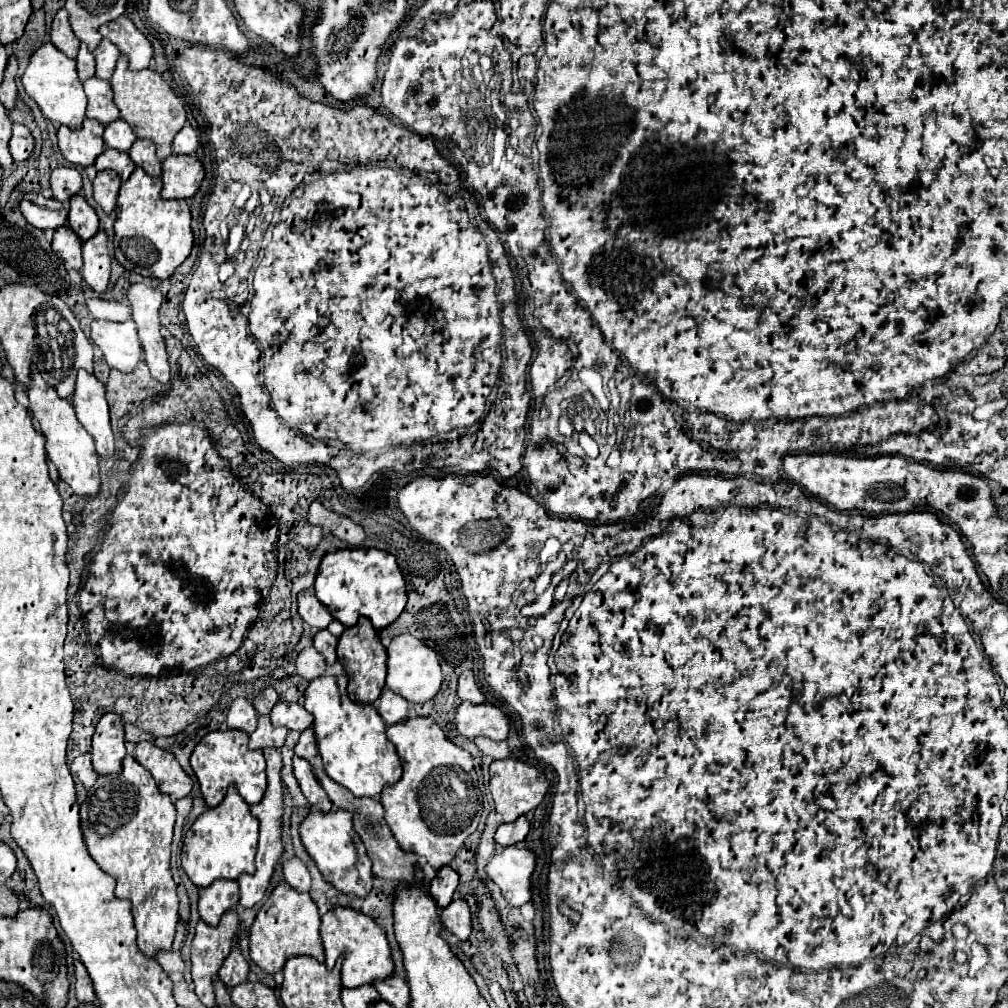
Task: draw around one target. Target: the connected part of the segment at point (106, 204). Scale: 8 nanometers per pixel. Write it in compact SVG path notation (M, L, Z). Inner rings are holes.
M113 170L97 172L93 180L93 198L103 208L105 214L111 214L115 210L119 186L121 186L121 178Z

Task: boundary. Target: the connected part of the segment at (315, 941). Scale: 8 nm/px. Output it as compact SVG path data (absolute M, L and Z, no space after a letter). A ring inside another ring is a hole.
M281 882L267 902L261 906L255 922L249 930L249 954L251 960L265 970L267 974L275 974L283 968L283 964L293 956L311 956L317 962L323 962L321 938L319 938L319 910L311 900L309 892L297 892L287 882Z

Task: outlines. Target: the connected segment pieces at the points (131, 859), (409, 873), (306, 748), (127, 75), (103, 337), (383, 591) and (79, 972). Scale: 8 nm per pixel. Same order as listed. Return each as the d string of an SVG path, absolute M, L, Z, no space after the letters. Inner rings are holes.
M129 754L123 760L123 772L117 776L99 776L93 790L89 790L81 802L81 830L85 836L87 852L105 874L111 874L117 880L115 896L131 900L137 928L137 948L149 958L161 950L171 950L175 926L179 920L179 898L175 894L175 882L169 870L173 824L175 806L171 798L159 792L153 776Z
M321 766L315 768L315 776L317 780L321 782L321 786L325 788L325 792L329 794L331 802L337 806L337 808L345 808L353 814L353 826L355 826L355 832L361 836L365 848L367 848L367 856L371 858L373 862L373 874L375 876L381 876L385 880L413 880L413 866L423 866L423 860L413 854L413 852L405 852L399 848L397 840L393 838L385 818L383 818L383 806L377 798L353 798L353 794L349 794L349 790L345 790L343 786L337 786L337 782L333 782L325 770Z
M309 726L307 730L301 732L299 736L299 742L295 744L295 754L305 758L305 760L311 760L313 756L317 756L317 742L315 742L315 736L313 736L313 728Z
M121 54L117 60L115 74L111 76L113 100L121 112L121 118L131 126L137 138L147 138L157 146L157 158L165 160L171 154L171 140L173 136L185 126L185 108L181 100L171 92L169 84L151 68L141 72L131 72L127 68L127 58Z
M133 320L91 322L91 340L101 348L105 362L121 372L131 372L141 360L141 344L137 338L137 326Z
M347 548L327 552L317 572L315 596L343 626L353 626L359 616L367 616L377 630L397 620L407 604L405 578L397 566L397 560L387 550L379 548Z
M75 960L73 962L75 966L75 996L79 1002L95 1002L95 992L93 992L93 984L91 984L91 978L85 970L85 966Z

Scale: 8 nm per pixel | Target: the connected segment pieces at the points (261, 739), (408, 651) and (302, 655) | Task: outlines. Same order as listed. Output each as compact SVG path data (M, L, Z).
M259 716L257 730L249 736L249 748L251 750L263 750L263 748L281 748L285 742L285 728L275 728L269 722L269 716Z
M401 634L401 636L393 638L387 648L385 686L413 704L423 704L423 702L431 700L441 688L441 668L439 668L437 654L433 650L429 650L421 640L413 638L411 634Z
M313 646L303 648L297 656L297 674L301 674L307 680L319 678L325 674L325 658L321 652L317 652Z

